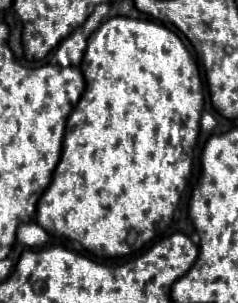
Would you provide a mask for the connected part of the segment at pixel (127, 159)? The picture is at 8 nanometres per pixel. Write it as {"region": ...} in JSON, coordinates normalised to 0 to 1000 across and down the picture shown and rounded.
{"region":[[[479,53],[479,59],[462,59],[462,66],[445,66],[445,73],[437,73],[437,79],[429,79],[429,86],[420,86],[420,92],[412,92],[412,99],[403,99],[403,106],[387,106],[387,112],[378,112],[378,119],[370,119],[370,158],[361,158],[361,172],[353,172],[353,191],[345,191],[345,211],[336,211],[336,231],[345,231],[345,244],[353,244],[353,264],[361,264],[361,297],[353,297],[353,310],[345,310],[345,323],[336,323],[336,337],[328,337],[328,350],[319,350],[319,356],[311,356],[311,370],[303,370],[303,376],[294,376],[294,389],[286,389],[286,409],[277,409],[277,449],[269,449],[269,495],[261,495],[261,521],[252,521],[252,541],[244,541],[244,548],[235,548],[235,561],[227,561],[227,587],[218,587],[218,601],[210,601],[210,614],[202,614],[202,620],[193,620],[193,634],[185,634],[185,640],[176,640],[176,653],[168,653],[168,667],[160,667],[160,693],[151,693],[151,733],[160,733],[160,739],[168,739],[168,746],[176,746],[176,752],[185,752],[185,759],[193,759],[193,766],[210,766],[210,772],[218,772],[218,766],[227,766],[227,772],[244,772],[244,779],[277,779],[277,785],[303,785],[303,792],[328,792],[328,799],[336,799],[336,805],[345,805],[345,812],[353,812],[353,818],[361,818],[361,825],[378,825],[378,832],[387,832],[387,838],[403,838],[403,845],[420,845],[420,851],[504,851],[504,845],[538,845],[538,838],[555,838],[555,832],[563,832],[563,818],[555,818],[555,812],[546,812],[546,805],[538,805],[538,792],[529,792],[529,785],[538,785],[538,766],[546,766],[546,759],[571,759],[571,766],[580,766],[580,785],[571,785],[571,792],[580,792],[580,805],[588,805],[588,812],[571,812],[571,825],[597,825],[597,818],[605,818],[605,812],[613,812],[613,805],[630,805],[630,799],[639,799],[639,785],[647,785],[647,779],[664,779],[664,772],[681,772],[681,766],[689,766],[689,759],[697,759],[697,752],[706,752],[706,739],[714,739],[714,733],[723,733],[723,713],[731,713],[731,693],[739,693],[739,680],[748,680],[748,667],[756,667],[756,647],[765,647],[765,634],[773,634],[773,627],[782,627],[782,601],[790,601],[790,587],[798,587],[798,561],[807,561],[807,521],[815,521],[815,508],[807,508],[807,495],[815,495],[815,475],[824,475],[824,462],[832,462],[832,436],[840,436],[840,383],[849,383],[849,366],[853,366],[853,350],[857,350],[857,300],[878,300],[878,297],[874,297],[874,294],[870,294],[870,297],[857,297],[857,294],[853,294],[853,284],[857,284],[857,274],[853,274],[853,271],[849,271],[849,264],[845,264],[845,257],[840,257],[840,244],[836,244],[836,234],[832,234],[832,218],[828,218],[828,211],[824,211],[824,205],[819,205],[819,198],[815,198],[815,191],[811,191],[811,188],[807,188],[807,185],[803,185],[803,178],[798,178],[798,172],[794,172],[794,168],[790,168],[790,165],[782,165],[782,152],[773,152],[773,145],[765,145],[765,132],[756,132],[756,125],[748,125],[748,119],[739,119],[739,112],[731,112],[731,106],[723,106],[723,99],[706,99],[706,92],[697,92],[697,86],[681,86],[681,79],[655,79],[655,73],[647,73],[647,66],[571,66],[571,59],[529,59],[529,53]]]}

